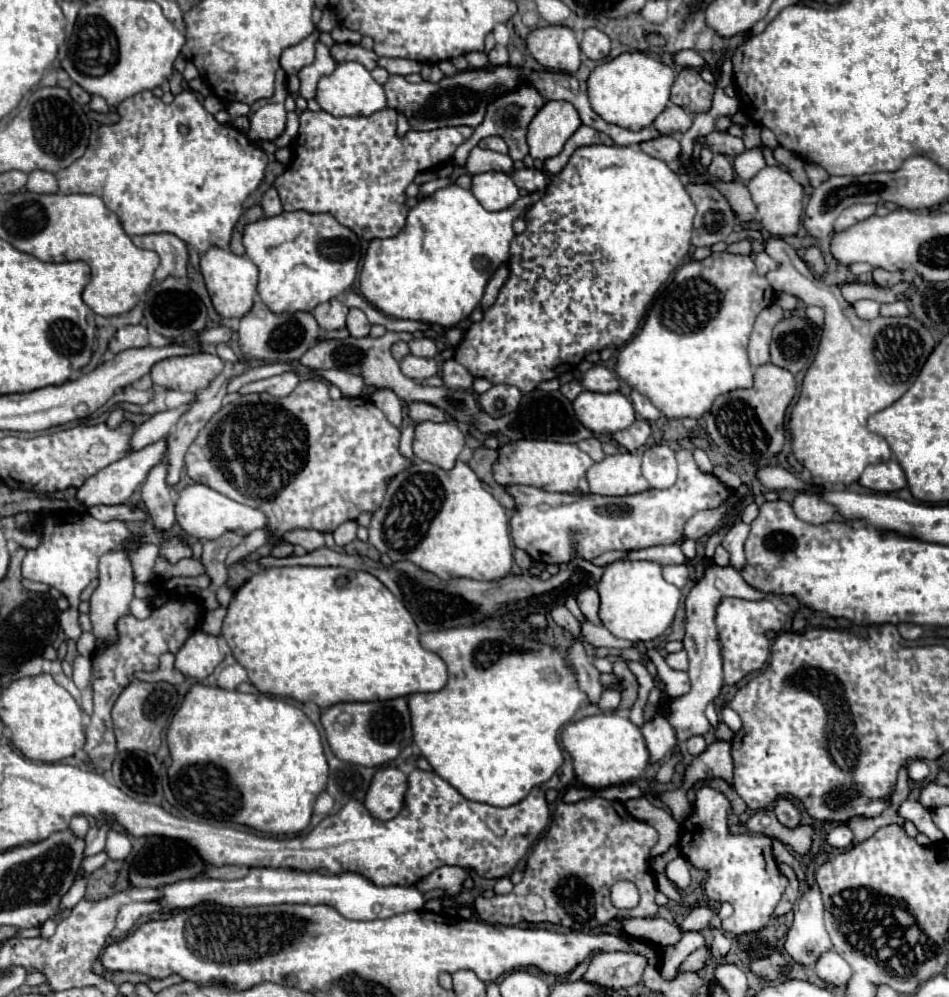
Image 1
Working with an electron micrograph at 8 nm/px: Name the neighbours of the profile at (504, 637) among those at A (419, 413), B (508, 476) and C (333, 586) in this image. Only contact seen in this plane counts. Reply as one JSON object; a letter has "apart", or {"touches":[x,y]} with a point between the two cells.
{"A":"apart","B":"apart","C":{"touches":[445,665]}}

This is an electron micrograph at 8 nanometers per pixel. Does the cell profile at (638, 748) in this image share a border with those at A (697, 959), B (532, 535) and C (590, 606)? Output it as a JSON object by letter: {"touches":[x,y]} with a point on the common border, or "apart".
{"A":"apart","B":"apart","C":"apart"}

